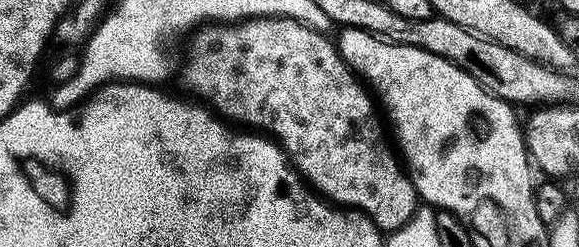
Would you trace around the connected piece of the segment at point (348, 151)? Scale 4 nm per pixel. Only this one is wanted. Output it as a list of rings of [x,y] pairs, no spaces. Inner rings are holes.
[[[250,17],[248,21],[235,21],[232,23],[209,23],[198,28],[196,32],[188,38],[189,58],[185,61],[185,66],[181,69],[181,77],[185,80],[185,85],[194,93],[192,96],[198,102],[204,103],[212,109],[214,114],[220,115],[226,122],[236,123],[241,127],[248,127],[253,131],[260,131],[268,135],[277,142],[285,151],[289,164],[301,174],[302,178],[320,196],[328,199],[332,204],[346,209],[359,209],[362,213],[372,219],[378,229],[382,231],[392,231],[403,227],[413,217],[413,212],[419,208],[419,198],[413,182],[409,179],[409,174],[403,168],[394,146],[385,142],[387,129],[379,116],[378,106],[371,96],[370,90],[359,80],[356,73],[349,68],[349,64],[341,57],[337,51],[337,46],[332,40],[325,38],[326,34],[319,29],[313,29],[310,25],[303,25],[300,21],[290,17]]]

